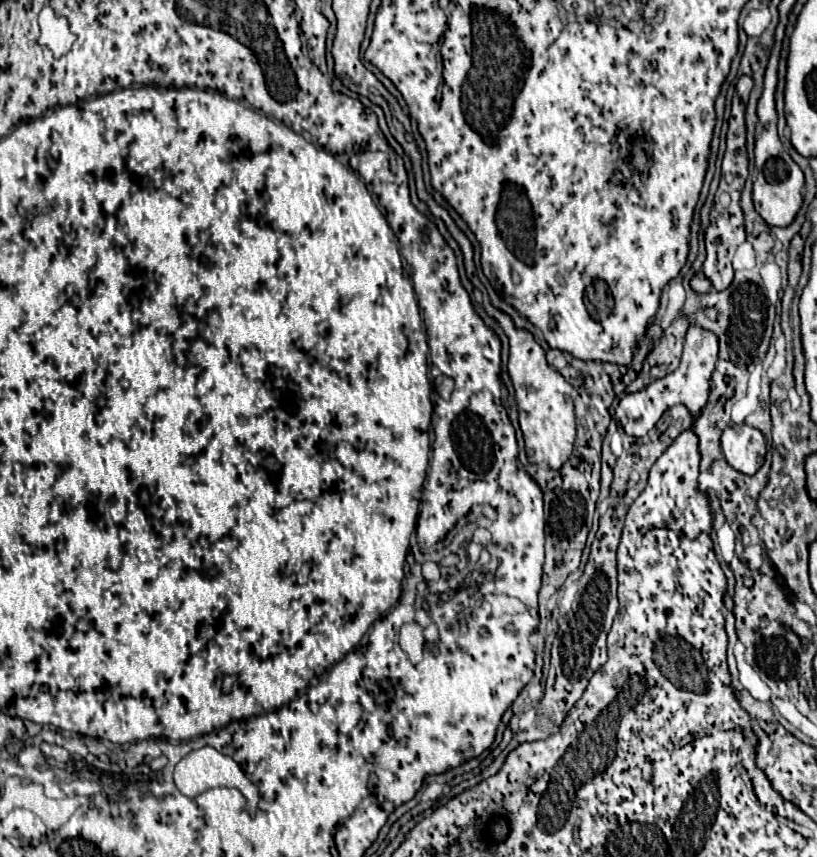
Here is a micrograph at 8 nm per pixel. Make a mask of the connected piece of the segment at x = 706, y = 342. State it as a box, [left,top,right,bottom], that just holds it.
[617,324,719,437]

